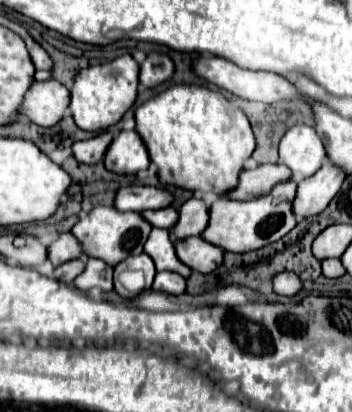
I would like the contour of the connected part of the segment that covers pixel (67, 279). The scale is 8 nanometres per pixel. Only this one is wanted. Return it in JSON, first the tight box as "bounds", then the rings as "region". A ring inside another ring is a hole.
{"bounds":[54,258,84,284],"region":[[[76,258],[76,260],[70,260],[70,262],[62,264],[62,266],[58,266],[54,270],[54,278],[60,280],[60,282],[64,282],[64,284],[72,284],[74,278],[78,274],[82,274],[82,270],[84,270],[84,260]]]}

